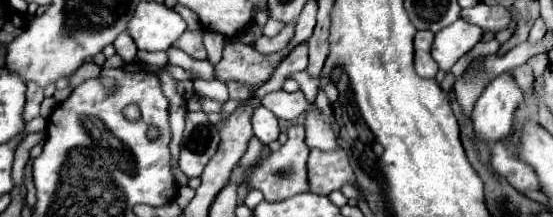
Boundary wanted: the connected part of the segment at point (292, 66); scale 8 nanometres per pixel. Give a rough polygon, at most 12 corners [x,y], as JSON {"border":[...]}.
{"border":[[298,45],[260,87],[260,95],[280,91],[290,75],[308,67],[308,45]]}

